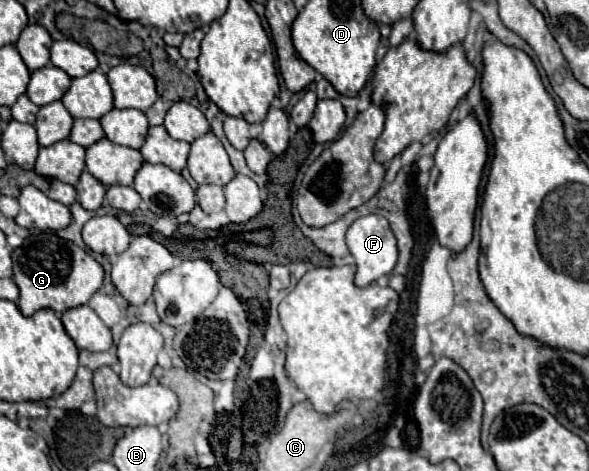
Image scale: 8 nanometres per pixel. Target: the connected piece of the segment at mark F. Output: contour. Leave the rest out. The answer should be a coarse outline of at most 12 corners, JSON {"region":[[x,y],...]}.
{"region":[[381,214],[357,218],[347,246],[357,262],[355,284],[391,274],[397,240]]}

